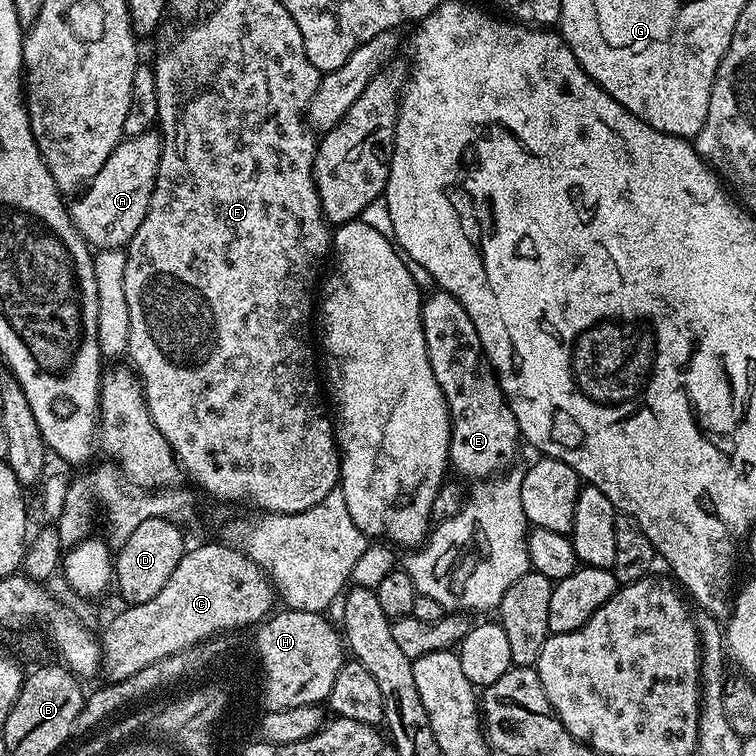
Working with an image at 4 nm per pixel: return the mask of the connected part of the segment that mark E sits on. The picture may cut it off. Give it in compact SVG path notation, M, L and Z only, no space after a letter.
M443 290L425 295L420 313L430 370L434 370L438 386L442 386L452 419L452 441L448 451L451 471L469 476L472 482L495 477L509 467L507 464L515 458L516 447L522 444L522 437L508 399L500 389L496 371L484 353L478 330L474 330L474 322L470 322L470 314L466 314L462 302Z

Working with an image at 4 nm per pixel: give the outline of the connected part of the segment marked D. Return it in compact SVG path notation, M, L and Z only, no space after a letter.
M148 518L142 525L135 527L134 534L115 553L114 588L120 591L125 605L150 602L150 598L154 598L158 590L170 582L170 574L174 574L186 551L184 536L180 532L183 532L181 525L176 524L172 518Z

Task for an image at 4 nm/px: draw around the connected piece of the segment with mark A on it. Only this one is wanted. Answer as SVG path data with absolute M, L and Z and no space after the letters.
M156 130L125 136L110 158L106 158L106 166L102 166L92 183L87 185L83 193L84 201L72 212L72 221L93 249L123 249L132 241L138 226L142 226L142 218L146 218L146 210L154 194L159 161L160 133Z

